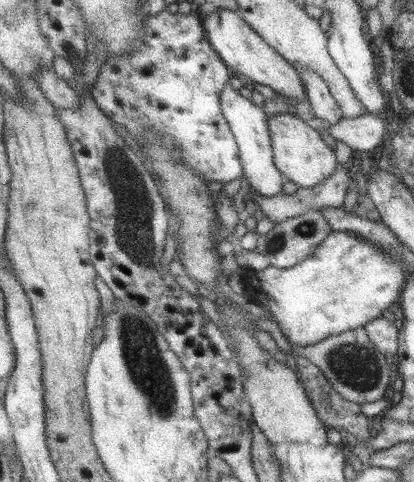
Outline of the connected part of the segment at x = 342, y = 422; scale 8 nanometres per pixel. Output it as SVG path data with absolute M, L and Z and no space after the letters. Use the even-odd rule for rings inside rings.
M304 357L296 358L296 368L300 375L300 380L304 385L306 398L311 401L311 407L315 409L318 420L327 428L345 430L351 433L357 441L368 441L371 421L360 410L359 404L351 403L343 399L330 385L325 376L319 371L316 365L309 363Z

